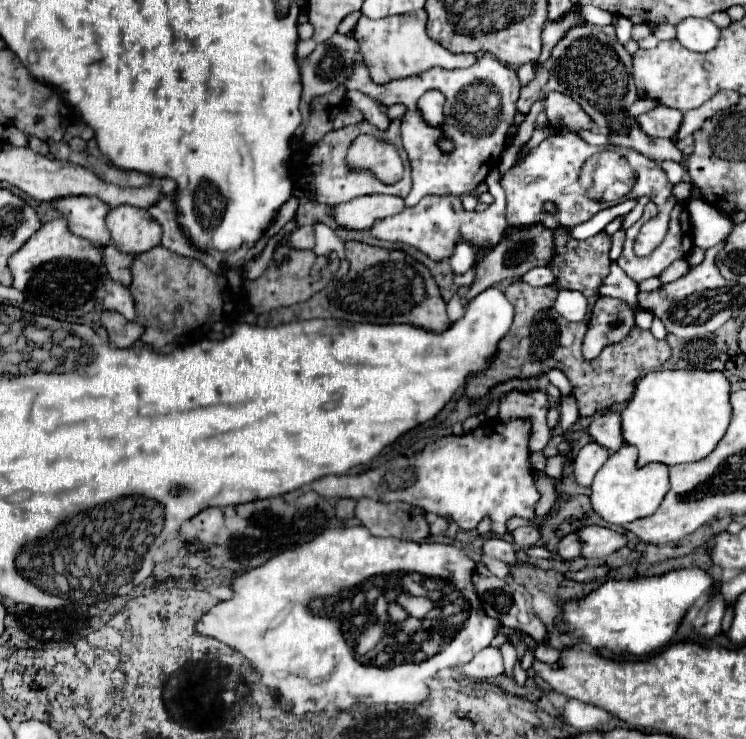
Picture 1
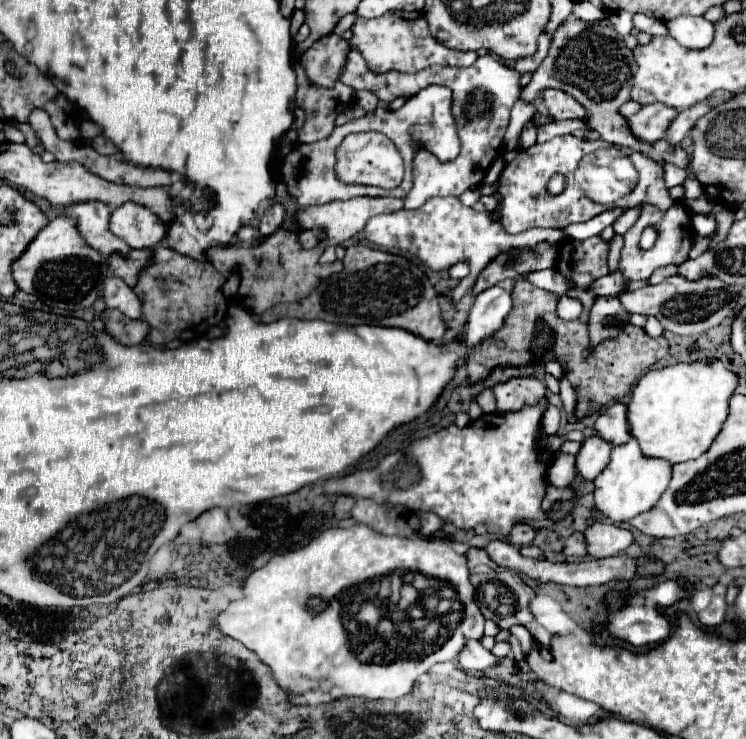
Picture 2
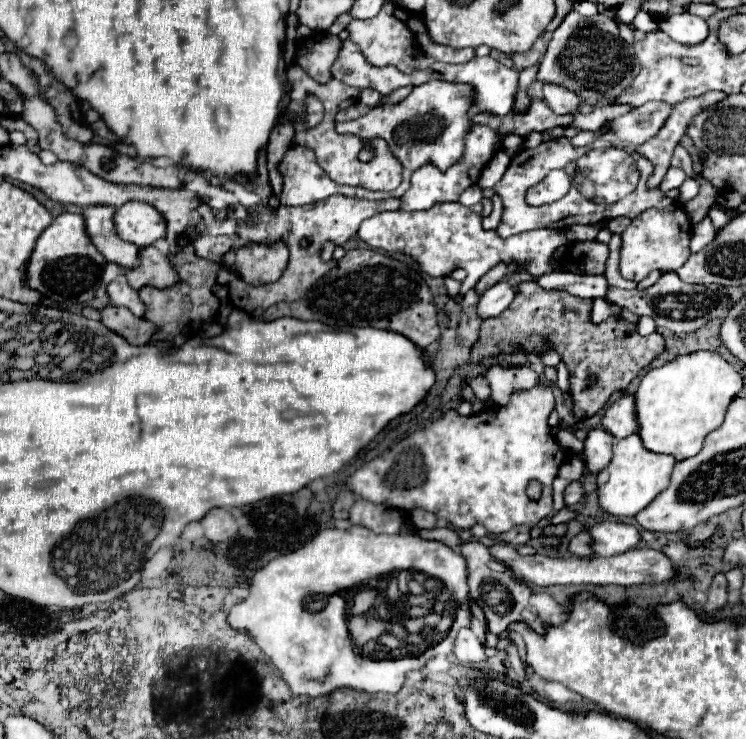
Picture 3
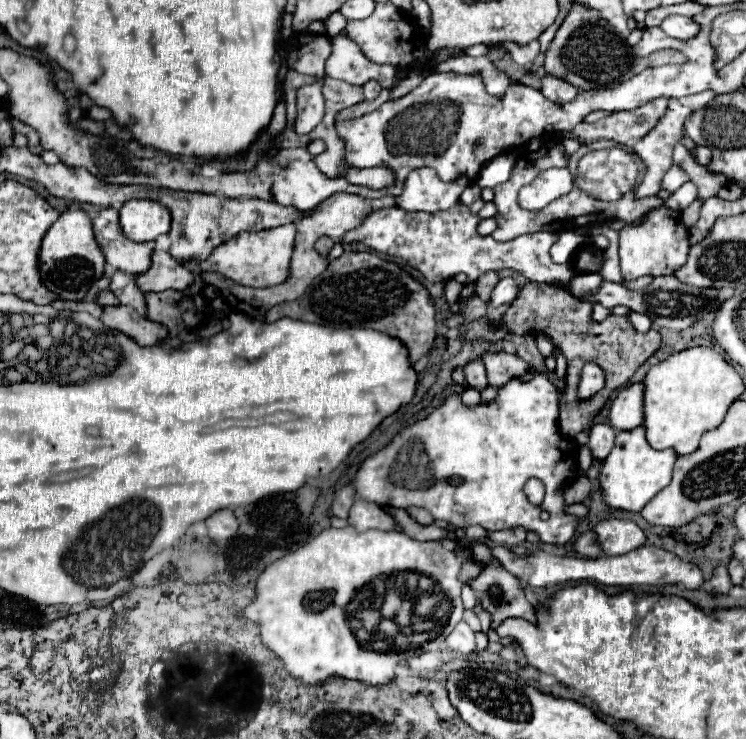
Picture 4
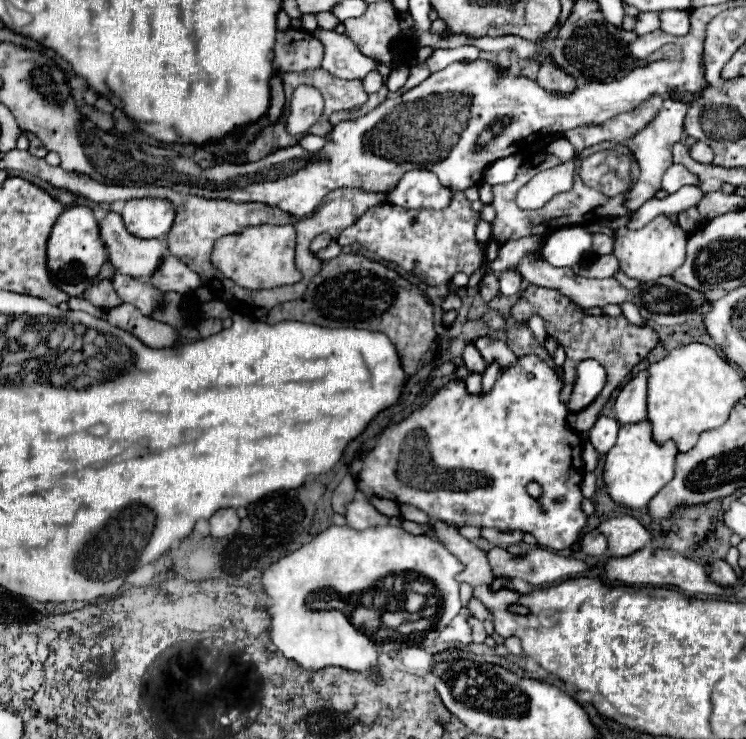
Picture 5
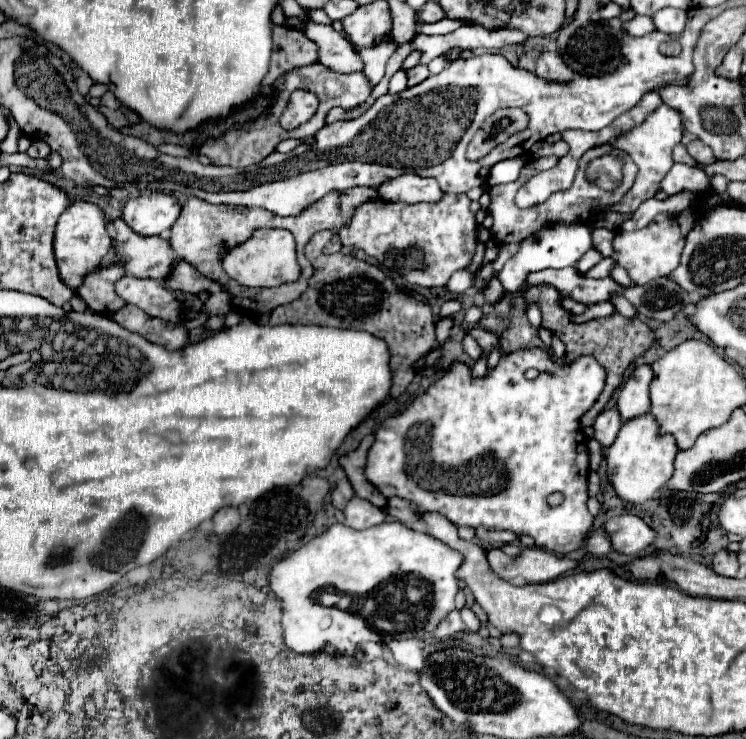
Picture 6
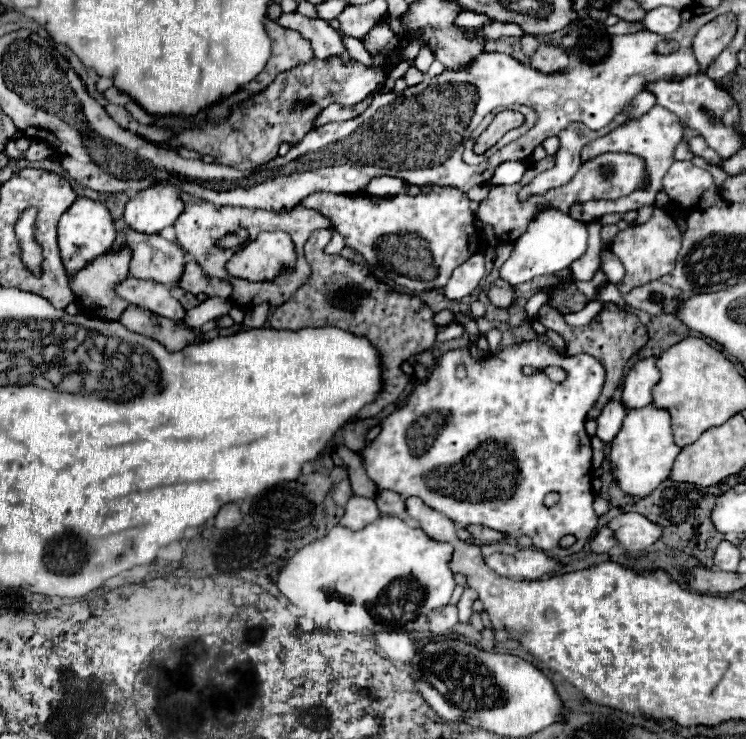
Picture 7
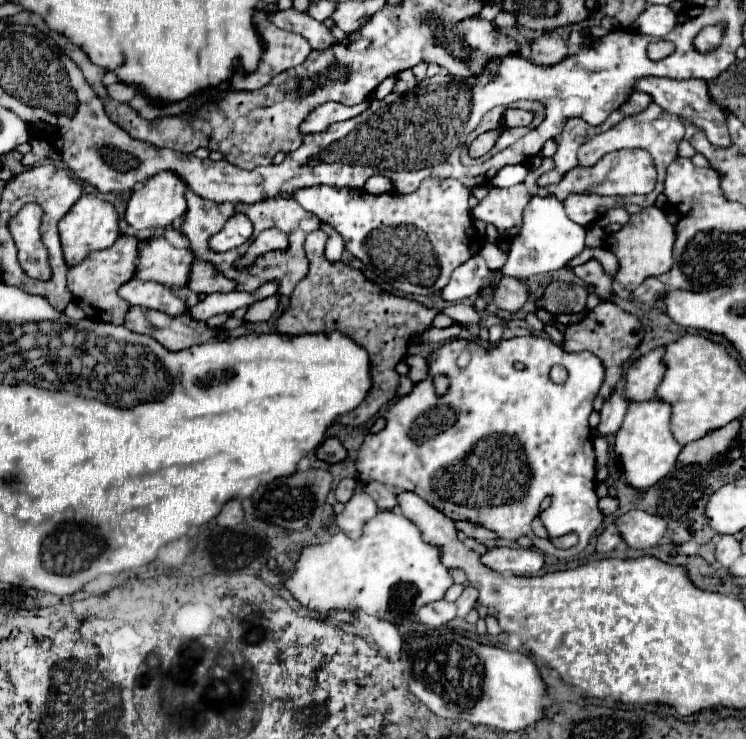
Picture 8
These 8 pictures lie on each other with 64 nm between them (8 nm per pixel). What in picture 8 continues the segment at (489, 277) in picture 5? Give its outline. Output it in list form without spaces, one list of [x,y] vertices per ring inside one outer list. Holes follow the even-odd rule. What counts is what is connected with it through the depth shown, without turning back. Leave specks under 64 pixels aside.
[[[502,278],[494,288],[494,304],[502,310],[516,312],[528,300],[528,288],[522,282],[514,282],[514,278]]]

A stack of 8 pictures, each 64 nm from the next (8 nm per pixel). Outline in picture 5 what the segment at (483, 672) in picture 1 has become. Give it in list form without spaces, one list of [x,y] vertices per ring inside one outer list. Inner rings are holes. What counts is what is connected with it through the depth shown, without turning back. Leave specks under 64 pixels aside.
[[[456,616],[454,622],[452,622],[452,626],[446,628],[446,630],[440,634],[440,638],[442,638],[444,642],[448,642],[452,648],[462,648],[462,650],[464,650],[464,648],[472,642],[470,624],[464,622],[462,616]]]

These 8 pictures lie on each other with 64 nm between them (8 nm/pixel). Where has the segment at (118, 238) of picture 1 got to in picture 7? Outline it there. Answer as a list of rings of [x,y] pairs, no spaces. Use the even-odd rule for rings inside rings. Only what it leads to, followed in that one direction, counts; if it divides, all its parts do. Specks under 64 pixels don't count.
[[[162,182],[160,186],[150,186],[150,190],[142,190],[136,198],[128,200],[124,220],[140,234],[158,234],[172,226],[182,210],[184,202],[180,200],[180,192],[168,182]]]

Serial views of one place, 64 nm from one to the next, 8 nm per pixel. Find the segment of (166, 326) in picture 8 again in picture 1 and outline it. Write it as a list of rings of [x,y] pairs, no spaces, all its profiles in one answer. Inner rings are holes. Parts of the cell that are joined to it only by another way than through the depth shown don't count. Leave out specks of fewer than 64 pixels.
[[[104,310],[100,316],[100,322],[106,328],[110,342],[116,344],[118,348],[130,348],[144,332],[144,328],[140,324],[128,322],[122,314],[112,312],[112,310],[108,310],[108,312]]]

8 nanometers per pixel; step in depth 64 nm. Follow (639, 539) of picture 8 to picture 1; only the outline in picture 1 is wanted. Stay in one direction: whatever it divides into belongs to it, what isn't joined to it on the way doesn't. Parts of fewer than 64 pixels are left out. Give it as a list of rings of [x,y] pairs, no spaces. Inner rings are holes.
[[[586,526],[580,528],[576,534],[582,542],[582,558],[606,558],[626,544],[624,534],[602,526]]]

